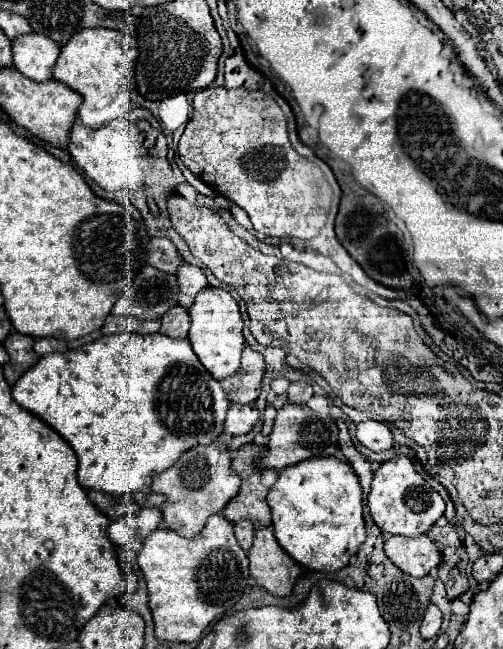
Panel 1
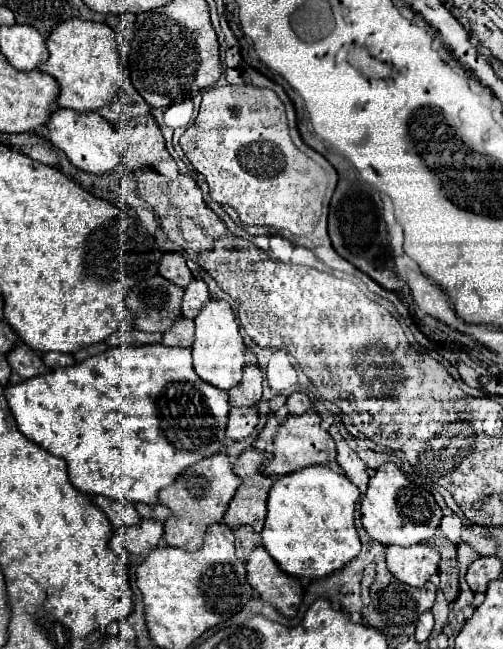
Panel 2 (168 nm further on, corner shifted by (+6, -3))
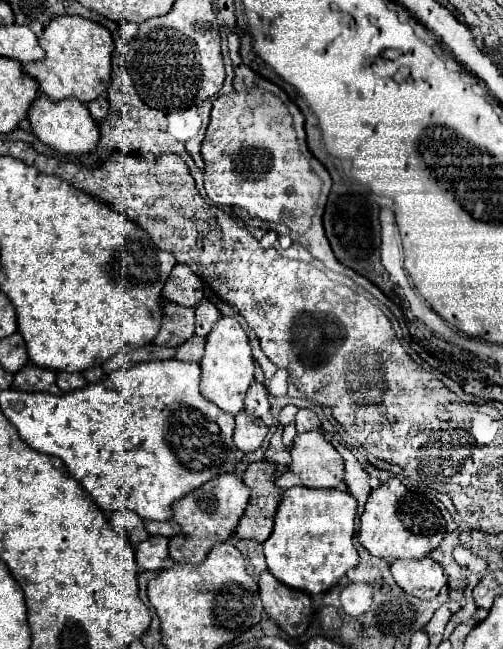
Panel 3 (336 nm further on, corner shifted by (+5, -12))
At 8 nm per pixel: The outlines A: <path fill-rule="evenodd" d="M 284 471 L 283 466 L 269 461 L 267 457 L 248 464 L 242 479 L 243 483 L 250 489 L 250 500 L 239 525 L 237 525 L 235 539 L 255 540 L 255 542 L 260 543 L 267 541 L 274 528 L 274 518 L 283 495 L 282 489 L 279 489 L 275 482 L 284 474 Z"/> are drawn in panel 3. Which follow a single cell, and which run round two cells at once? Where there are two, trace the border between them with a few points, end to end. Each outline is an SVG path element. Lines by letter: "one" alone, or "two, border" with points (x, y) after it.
A: one

